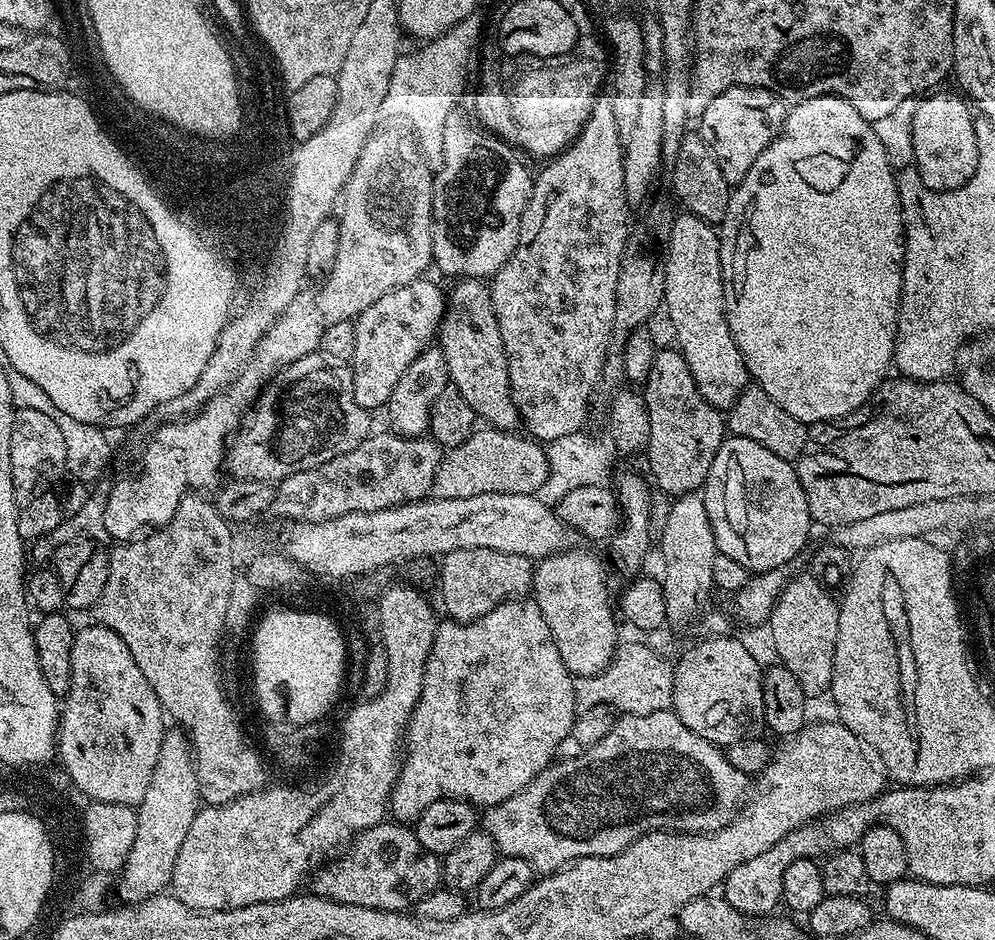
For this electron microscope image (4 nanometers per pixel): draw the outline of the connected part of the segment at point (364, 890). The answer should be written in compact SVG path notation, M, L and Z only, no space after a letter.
M385 822L376 824L373 828L367 828L366 831L359 833L351 841L350 847L343 855L333 859L331 862L325 863L311 877L310 888L312 884L311 891L315 895L326 896L329 900L337 900L343 904L403 913L405 910L411 909L416 905L426 894L430 894L441 887L441 863L442 860L439 855L427 852L422 847L421 843L418 842L415 831L411 827L405 826L400 822Z

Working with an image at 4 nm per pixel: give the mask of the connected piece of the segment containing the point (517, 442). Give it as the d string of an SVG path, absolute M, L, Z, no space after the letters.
M487 426L477 427L472 436L466 438L466 442L443 453L438 474L432 483L435 499L474 498L478 494L536 494L547 480L547 451L535 439L527 439L523 440L516 432L503 432Z

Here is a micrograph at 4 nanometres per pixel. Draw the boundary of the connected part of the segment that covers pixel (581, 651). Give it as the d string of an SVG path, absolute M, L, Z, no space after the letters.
M580 551L544 557L535 565L530 589L550 634L554 634L554 646L558 646L558 654L562 654L562 662L573 677L598 675L611 663L618 645L614 600L608 597L604 568L598 557Z

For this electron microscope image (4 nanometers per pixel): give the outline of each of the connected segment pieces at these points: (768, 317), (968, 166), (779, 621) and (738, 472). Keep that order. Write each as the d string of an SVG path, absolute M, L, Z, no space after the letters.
M819 96L793 103L780 135L758 154L754 166L750 166L750 174L732 188L730 206L726 218L718 225L718 235L724 275L724 313L730 334L748 367L749 377L766 390L786 414L798 418L806 426L836 422L859 410L884 383L893 367L896 315L900 309L904 277L904 219L896 189L896 172L890 166L886 150L882 150L882 142L878 142L873 121L862 118L846 98Z
M936 90L925 95L919 101L921 104L917 103L912 109L914 114L912 133L916 155L914 164L919 168L920 177L926 187L935 192L949 192L970 182L970 178L976 173L978 142L976 120L969 101L961 98L955 91L954 93L940 91L944 90Z
M811 574L793 575L785 584L774 610L770 614L766 631L772 635L775 659L798 678L805 697L820 696L832 687L834 674L834 650L838 642L838 618L840 605L837 597L823 588Z
M729 435L720 443L718 454L714 454L714 462L710 466L710 474L706 474L704 479L702 495L719 555L734 558L734 562L746 566L750 574L788 566L807 546L808 535L814 529L810 506L806 502L795 463L778 458L778 454L770 454L770 450L750 438Z

